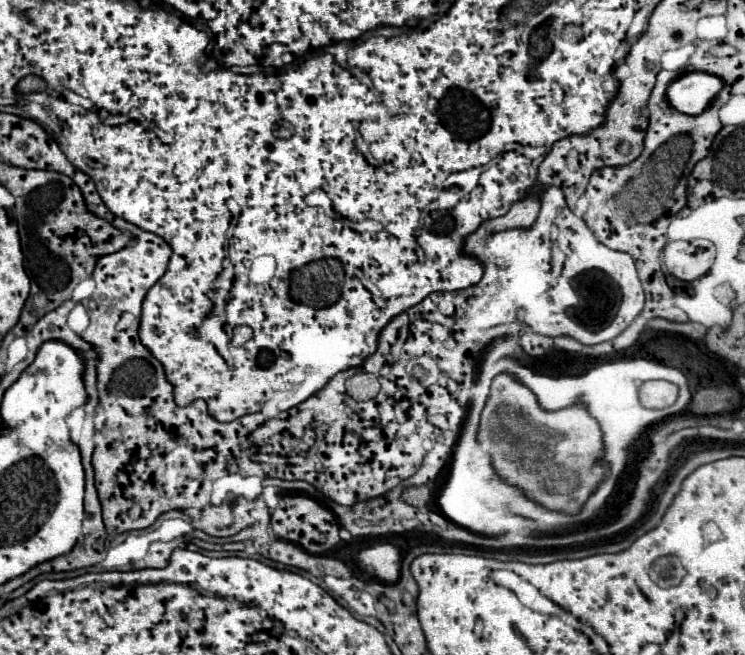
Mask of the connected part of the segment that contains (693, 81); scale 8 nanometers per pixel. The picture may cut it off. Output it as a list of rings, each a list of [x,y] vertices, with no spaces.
[[[690,72],[676,78],[668,86],[666,96],[674,110],[688,116],[698,116],[712,104],[712,98],[716,98],[722,86],[724,82],[718,76],[706,72]]]

